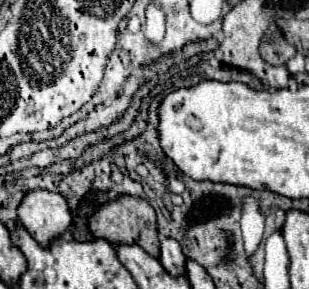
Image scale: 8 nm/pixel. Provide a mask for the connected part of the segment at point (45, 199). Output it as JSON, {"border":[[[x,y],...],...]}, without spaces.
{"border":[[[31,191],[25,195],[19,205],[19,221],[41,247],[49,247],[73,223],[63,195],[51,191]]]}

